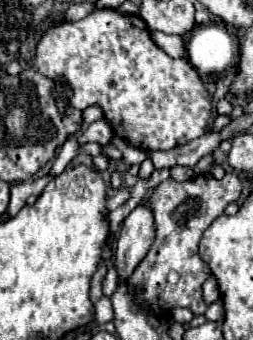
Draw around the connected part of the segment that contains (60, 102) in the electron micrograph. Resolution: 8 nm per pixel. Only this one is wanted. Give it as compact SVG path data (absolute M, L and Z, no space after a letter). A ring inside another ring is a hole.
M64 76L54 78L54 84L56 84L56 88L52 90L52 96L56 100L56 106L58 106L60 114L64 114L68 102L70 102L70 96L72 96L72 88L70 88L70 84L68 84L68 80Z

